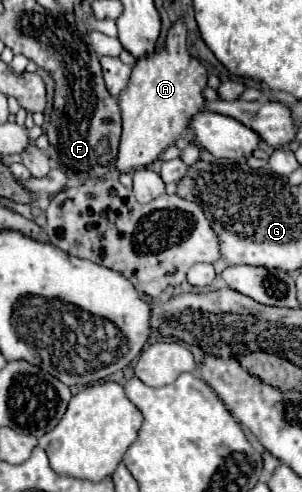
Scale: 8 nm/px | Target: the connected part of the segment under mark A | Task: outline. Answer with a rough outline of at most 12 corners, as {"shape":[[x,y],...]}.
{"shape":[[176,18],[118,94],[116,168],[152,164],[204,106]]}

